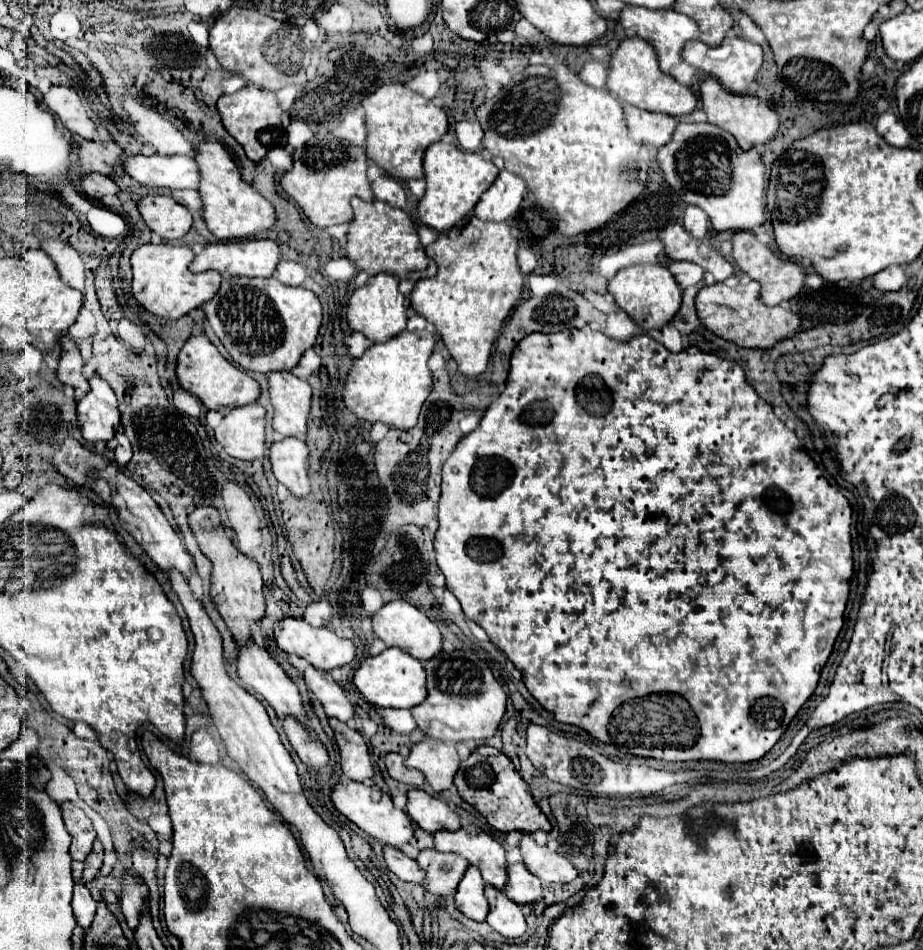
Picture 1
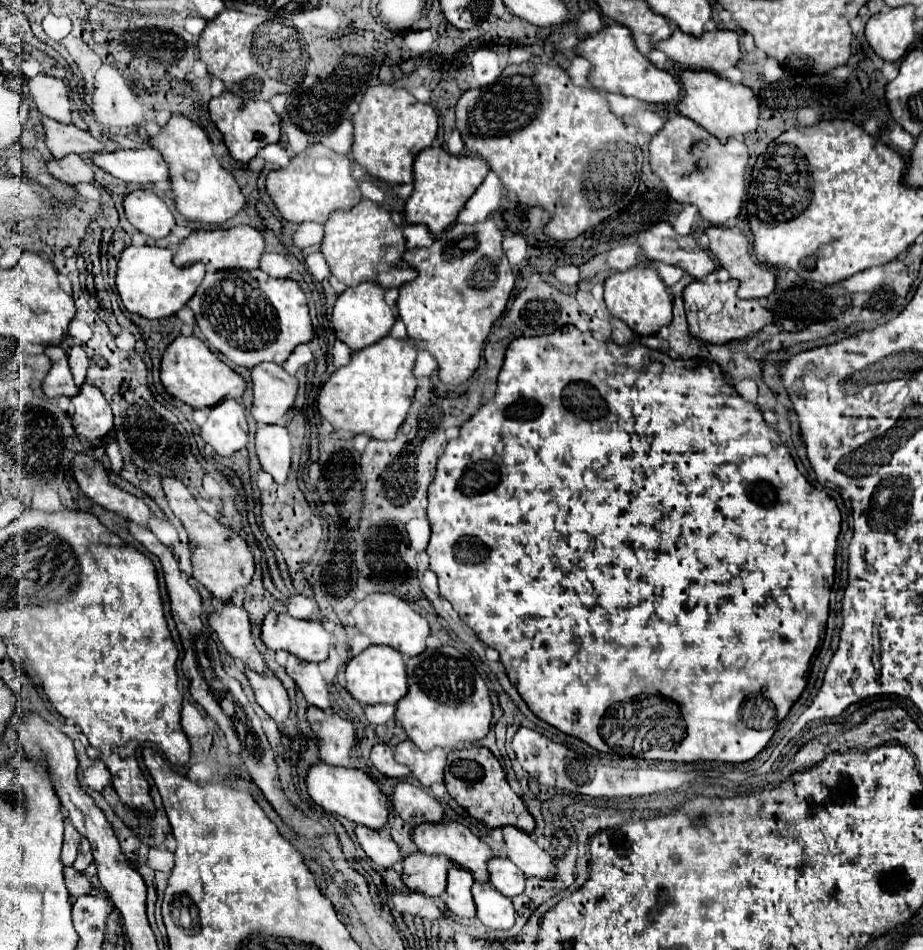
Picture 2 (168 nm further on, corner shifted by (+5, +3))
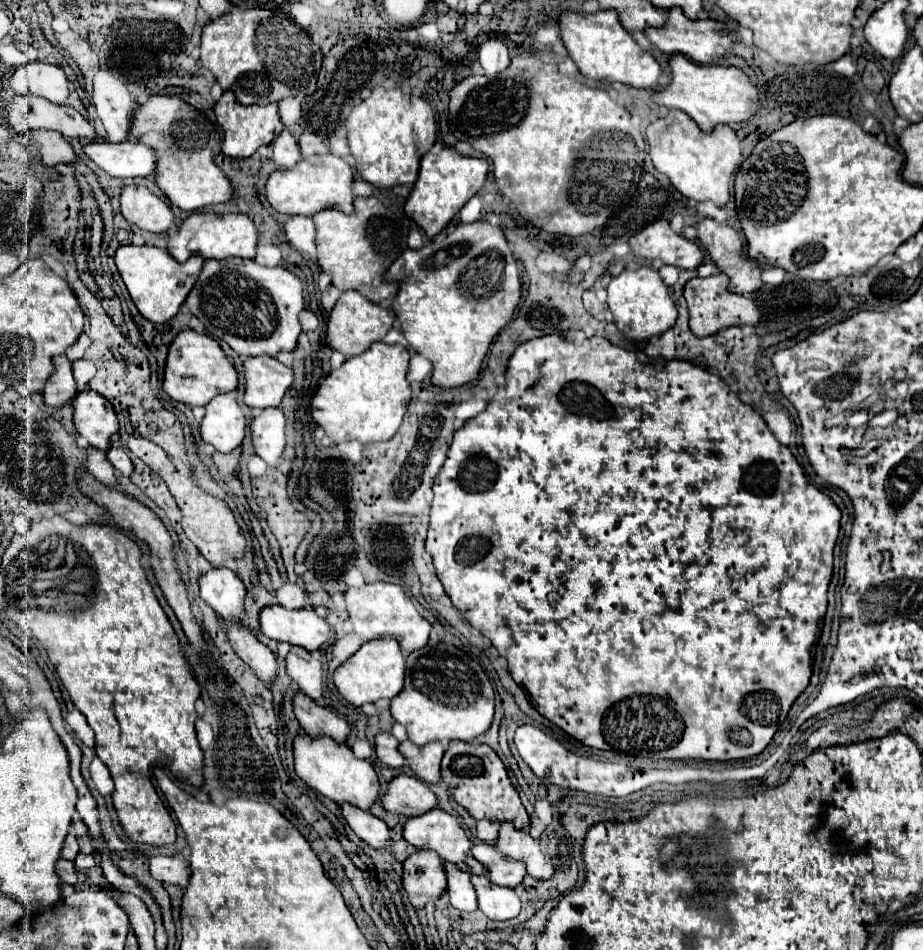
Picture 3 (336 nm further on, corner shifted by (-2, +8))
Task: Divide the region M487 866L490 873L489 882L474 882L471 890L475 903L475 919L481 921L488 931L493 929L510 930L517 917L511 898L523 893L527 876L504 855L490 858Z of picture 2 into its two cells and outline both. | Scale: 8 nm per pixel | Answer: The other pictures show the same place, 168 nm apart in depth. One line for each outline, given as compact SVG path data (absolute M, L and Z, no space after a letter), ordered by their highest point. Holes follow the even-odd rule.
M495 856L488 861L489 882L505 897L512 898L523 893L527 876L506 856Z
M477 883L472 886L475 903L475 919L489 930L510 930L517 917L511 898L505 897L492 883Z

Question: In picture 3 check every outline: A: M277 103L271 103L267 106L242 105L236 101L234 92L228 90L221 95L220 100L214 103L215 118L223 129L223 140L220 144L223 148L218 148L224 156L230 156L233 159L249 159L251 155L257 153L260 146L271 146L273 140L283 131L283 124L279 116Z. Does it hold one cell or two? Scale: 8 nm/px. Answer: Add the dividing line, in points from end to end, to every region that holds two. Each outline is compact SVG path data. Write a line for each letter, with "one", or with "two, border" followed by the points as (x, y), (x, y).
A: one

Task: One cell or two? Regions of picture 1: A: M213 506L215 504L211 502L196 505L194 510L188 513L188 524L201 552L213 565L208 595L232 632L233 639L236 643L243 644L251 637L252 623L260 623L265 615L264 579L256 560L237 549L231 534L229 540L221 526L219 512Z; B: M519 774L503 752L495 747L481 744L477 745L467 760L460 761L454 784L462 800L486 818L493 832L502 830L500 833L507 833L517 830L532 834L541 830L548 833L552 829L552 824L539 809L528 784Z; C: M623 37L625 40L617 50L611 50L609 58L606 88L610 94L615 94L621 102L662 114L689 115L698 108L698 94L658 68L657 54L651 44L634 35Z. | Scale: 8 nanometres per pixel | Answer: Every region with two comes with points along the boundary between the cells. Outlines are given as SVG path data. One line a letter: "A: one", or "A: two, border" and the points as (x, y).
A: one
B: one
C: one

